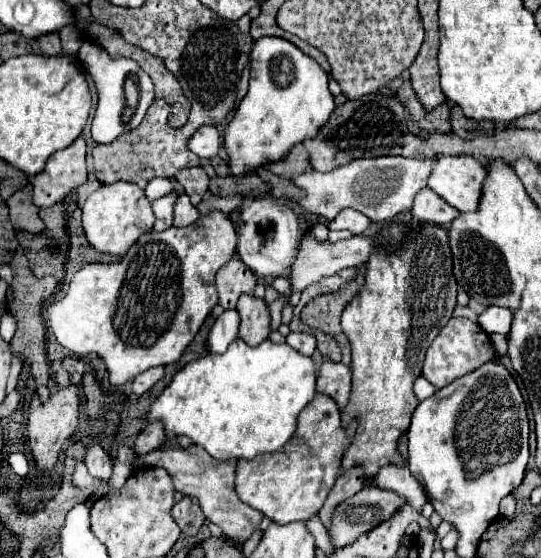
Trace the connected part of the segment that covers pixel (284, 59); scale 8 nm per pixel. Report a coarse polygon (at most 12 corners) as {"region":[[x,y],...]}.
{"region":[[279,37],[253,43],[223,137],[235,179],[285,159],[335,109],[329,75]]}

